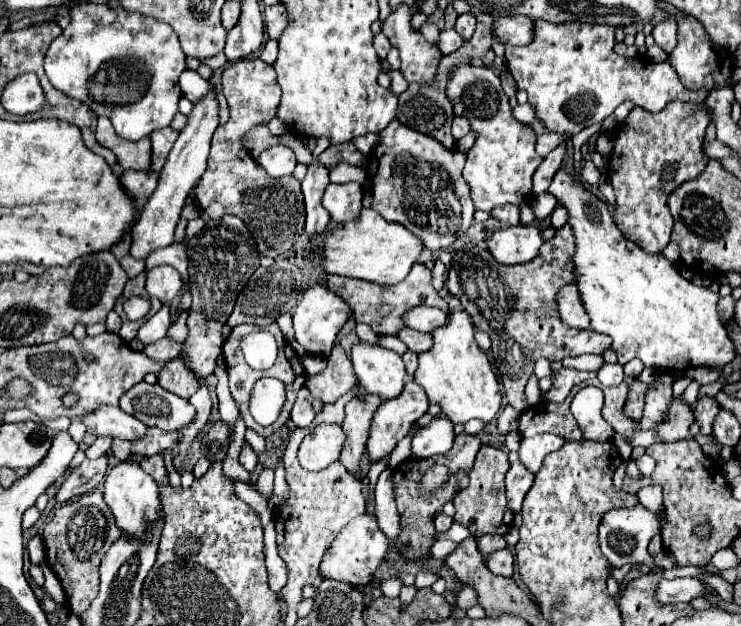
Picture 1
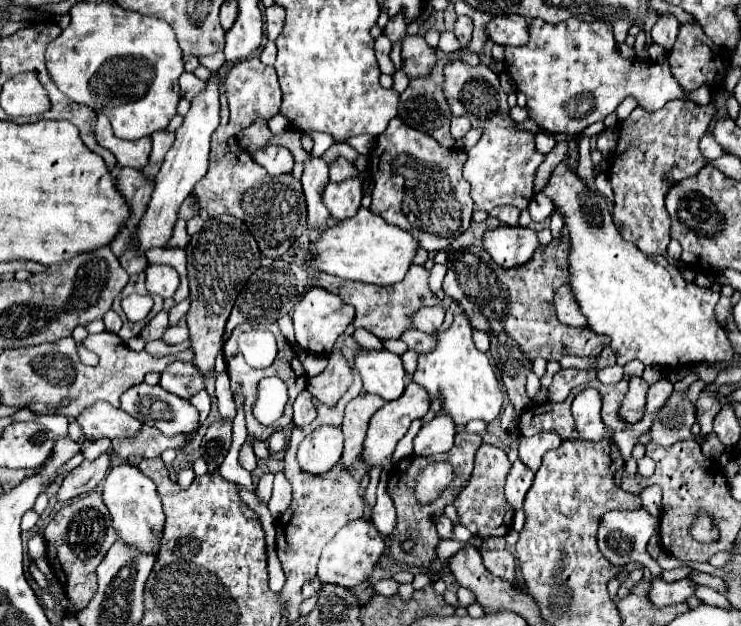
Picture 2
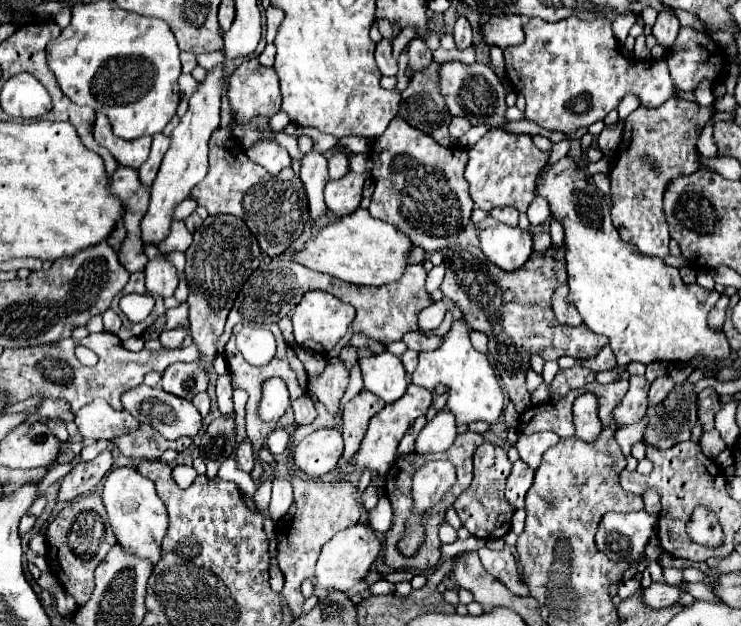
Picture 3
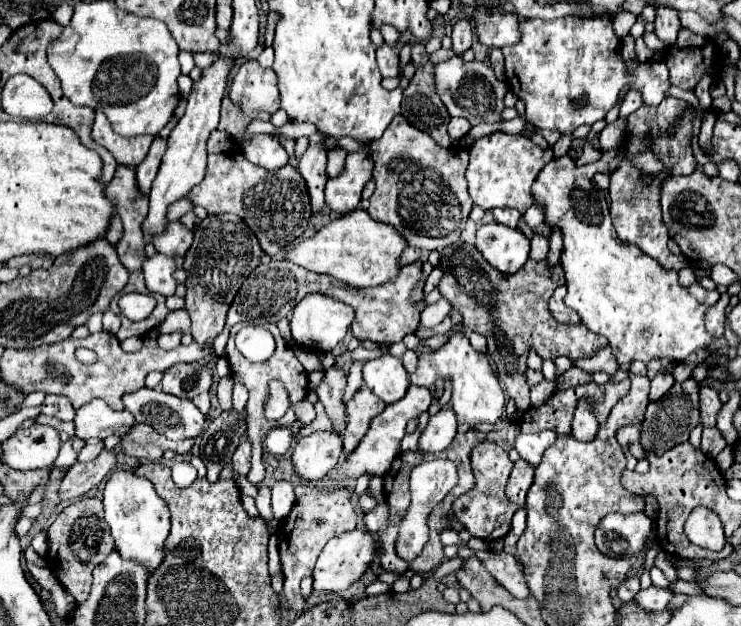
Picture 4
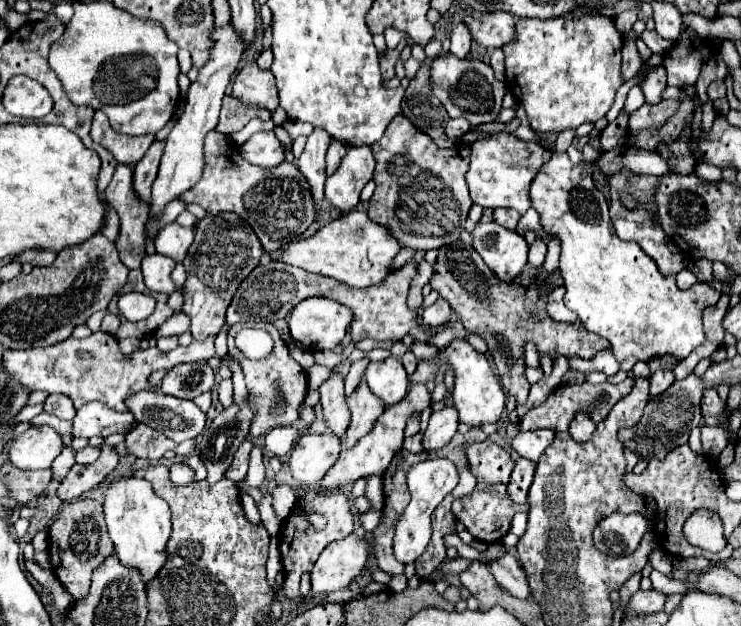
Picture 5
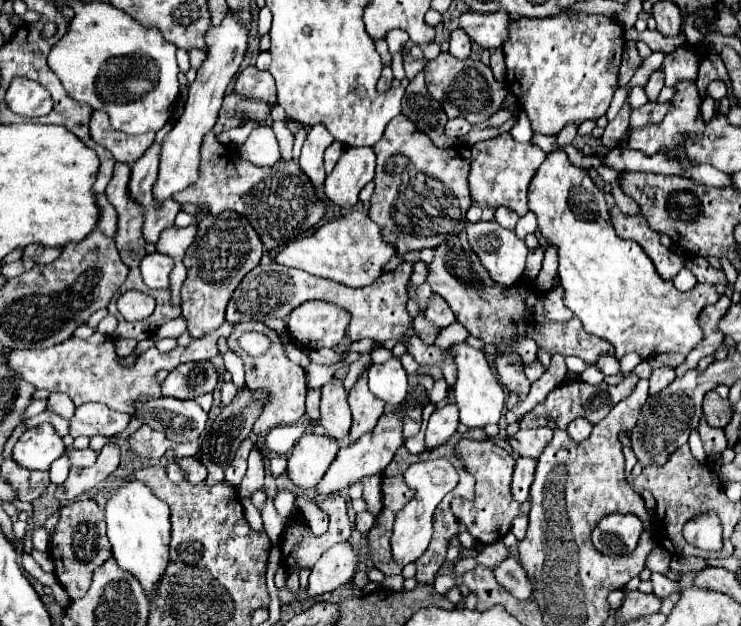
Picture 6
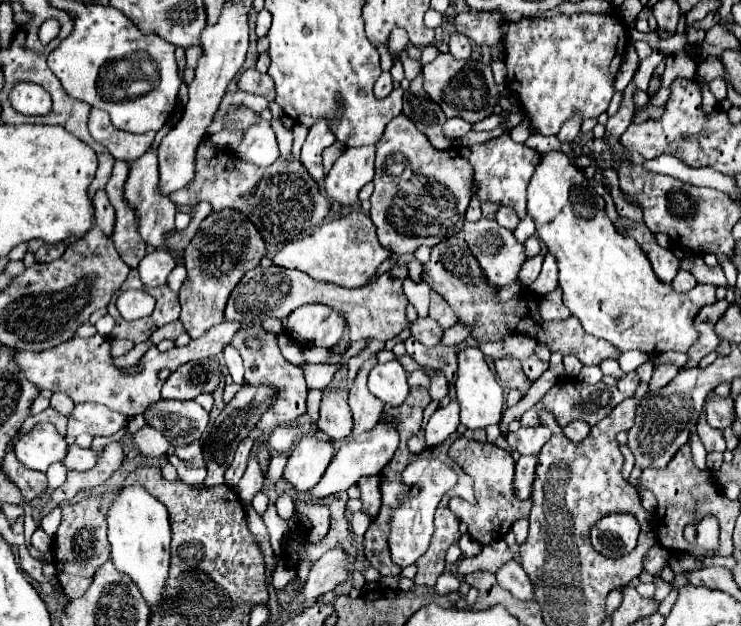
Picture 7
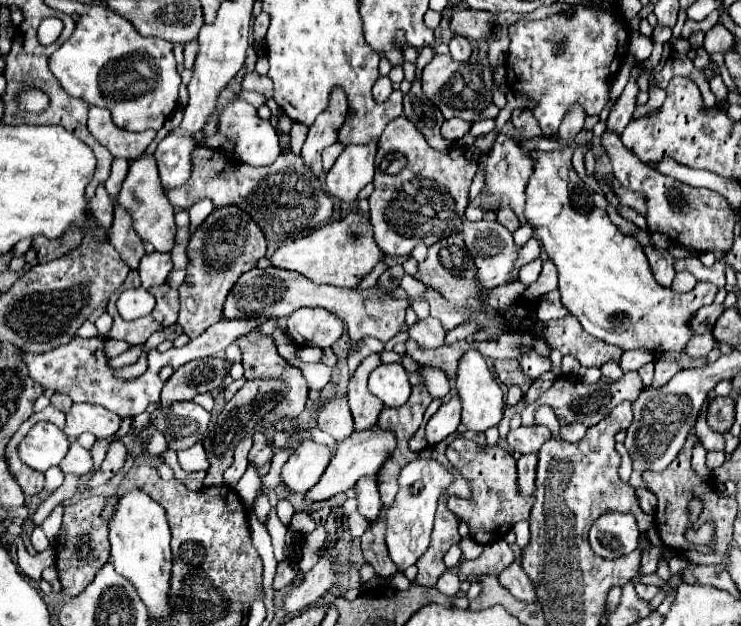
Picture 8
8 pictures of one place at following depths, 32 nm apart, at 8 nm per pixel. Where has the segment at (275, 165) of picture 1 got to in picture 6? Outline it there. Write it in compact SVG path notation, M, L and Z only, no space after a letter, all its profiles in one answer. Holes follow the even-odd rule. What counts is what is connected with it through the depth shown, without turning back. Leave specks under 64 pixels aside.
M266 122L256 128L248 140L240 146L240 158L256 164L256 166L274 166L282 160L278 140L272 132L272 128L266 126Z

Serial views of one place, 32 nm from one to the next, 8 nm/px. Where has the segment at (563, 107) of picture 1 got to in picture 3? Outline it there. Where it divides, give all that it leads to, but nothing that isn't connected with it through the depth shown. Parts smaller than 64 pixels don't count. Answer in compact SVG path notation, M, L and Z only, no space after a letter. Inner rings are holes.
M530 18L530 20L524 24L524 32L526 32L526 40L524 40L520 46L508 46L508 48L504 48L506 76L510 78L510 82L512 82L512 86L516 88L516 92L524 94L524 98L526 98L526 118L532 120L532 122L536 122L538 126L542 126L542 128L546 128L546 130L564 132L564 134L574 134L574 132L580 130L580 128L588 128L588 126L584 126L584 124L588 122L586 118L594 118L594 122L604 120L604 116L606 116L608 112L612 112L612 110L622 102L622 98L624 98L626 94L630 94L630 92L640 98L640 104L642 104L644 108L660 108L660 104L664 104L666 100L678 98L676 84L672 84L672 76L670 76L668 66L664 64L664 60L662 60L662 62L656 62L656 60L654 60L654 62L652 62L652 60L638 60L638 62L634 60L634 62L632 62L632 60L624 58L624 56L620 54L620 50L618 50L618 42L616 42L616 38L614 38L614 34L612 34L612 24L610 24L608 20L604 20L604 18L592 20L592 22L586 22L586 20L580 20L580 18L566 18L566 20L554 22L554 24L542 22L542 20L538 20L538 18ZM704 80L702 84L699 84L698 88L694 90L694 96L696 96L696 102L700 106L708 106L714 102L714 94L712 94L712 82Z

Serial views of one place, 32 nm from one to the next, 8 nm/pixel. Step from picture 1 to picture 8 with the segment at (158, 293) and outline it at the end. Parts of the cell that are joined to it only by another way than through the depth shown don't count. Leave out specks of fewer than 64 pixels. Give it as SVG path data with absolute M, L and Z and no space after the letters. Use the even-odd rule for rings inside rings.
M168 252L146 254L138 266L144 288L166 284L166 276L170 274L170 270L172 270L172 258Z

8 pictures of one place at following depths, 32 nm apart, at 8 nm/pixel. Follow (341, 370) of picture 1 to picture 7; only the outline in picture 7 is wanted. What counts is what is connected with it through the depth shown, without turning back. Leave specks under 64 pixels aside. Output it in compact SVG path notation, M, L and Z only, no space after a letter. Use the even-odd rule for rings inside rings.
M324 388L318 428L332 440L340 442L352 432L352 414L348 406L348 392L342 388Z

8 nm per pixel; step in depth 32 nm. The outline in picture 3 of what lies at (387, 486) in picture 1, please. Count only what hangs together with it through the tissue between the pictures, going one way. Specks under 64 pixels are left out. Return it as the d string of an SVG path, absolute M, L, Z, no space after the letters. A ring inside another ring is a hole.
M380 486L380 488L378 488L378 504L376 504L376 508L370 510L368 524L370 524L376 532L384 534L384 532L392 526L392 518L394 518L392 504L390 504L388 498L384 496L384 486Z

